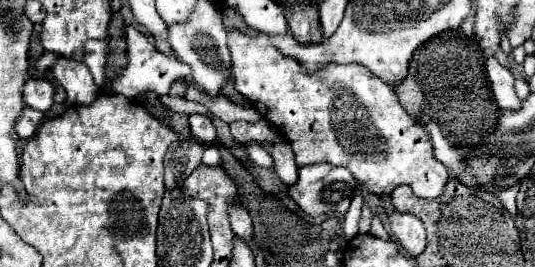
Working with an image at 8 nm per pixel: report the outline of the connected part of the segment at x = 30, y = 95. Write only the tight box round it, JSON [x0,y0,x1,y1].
[23,78,55,112]

